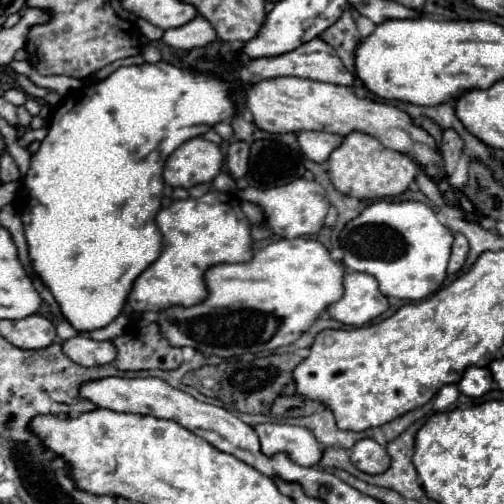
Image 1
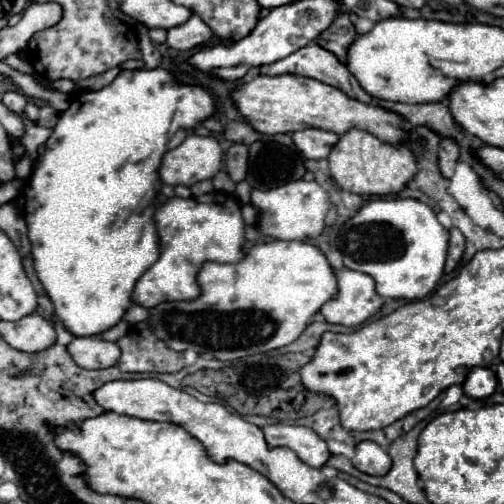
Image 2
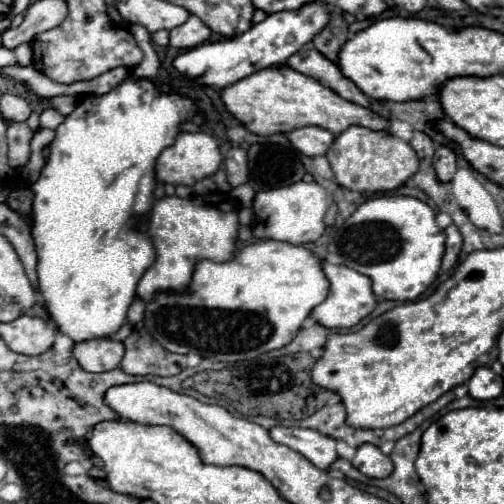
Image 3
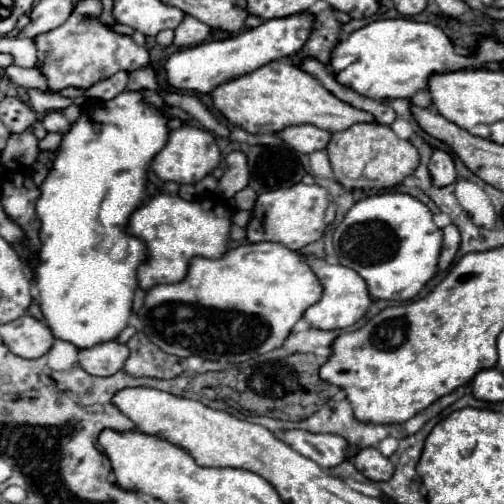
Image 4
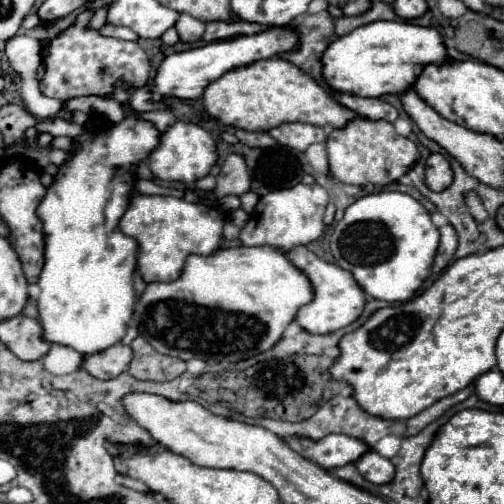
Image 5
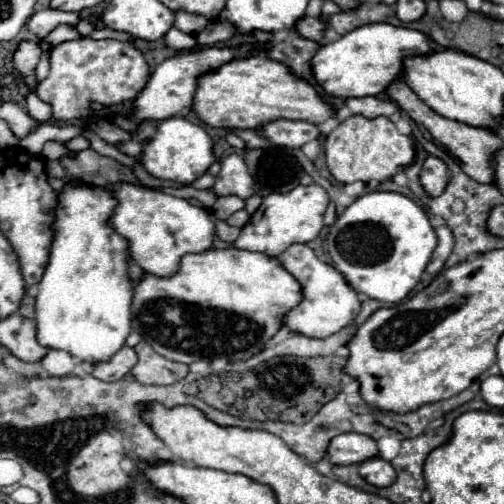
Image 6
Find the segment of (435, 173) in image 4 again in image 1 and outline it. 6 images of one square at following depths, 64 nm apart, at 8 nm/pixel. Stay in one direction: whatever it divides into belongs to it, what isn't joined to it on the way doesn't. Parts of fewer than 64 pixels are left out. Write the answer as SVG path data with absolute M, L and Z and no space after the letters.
M452 128L444 130L440 150L442 150L442 156L444 156L444 170L446 170L448 176L454 172L454 168L456 168L460 156L462 156L462 148L464 148L464 142L458 136L458 132L452 130Z

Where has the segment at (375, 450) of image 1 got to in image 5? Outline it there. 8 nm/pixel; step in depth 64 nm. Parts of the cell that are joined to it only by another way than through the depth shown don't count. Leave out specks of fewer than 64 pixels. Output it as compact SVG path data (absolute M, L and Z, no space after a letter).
M374 450L362 454L354 464L358 472L372 484L388 484L394 476L394 464Z

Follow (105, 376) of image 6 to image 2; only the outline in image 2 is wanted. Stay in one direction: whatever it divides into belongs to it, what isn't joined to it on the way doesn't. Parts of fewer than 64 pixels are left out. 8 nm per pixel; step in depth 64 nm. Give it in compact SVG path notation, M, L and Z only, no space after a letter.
M82 336L74 338L66 346L68 354L72 360L88 370L98 370L98 368L110 368L118 362L120 358L120 348L116 342L102 340L100 336Z

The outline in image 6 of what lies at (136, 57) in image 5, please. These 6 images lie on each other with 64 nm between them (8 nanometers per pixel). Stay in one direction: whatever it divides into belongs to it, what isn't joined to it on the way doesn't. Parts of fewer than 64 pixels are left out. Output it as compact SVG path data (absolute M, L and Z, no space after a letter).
M80 36L78 40L66 40L56 44L50 50L50 74L46 80L38 84L38 96L52 104L54 118L56 120L72 120L72 118L86 118L90 116L90 102L100 102L104 106L120 104L124 100L130 100L140 94L140 90L146 86L150 76L150 68L144 60L144 54L134 48L132 42L120 42L120 40L92 40L88 36Z

